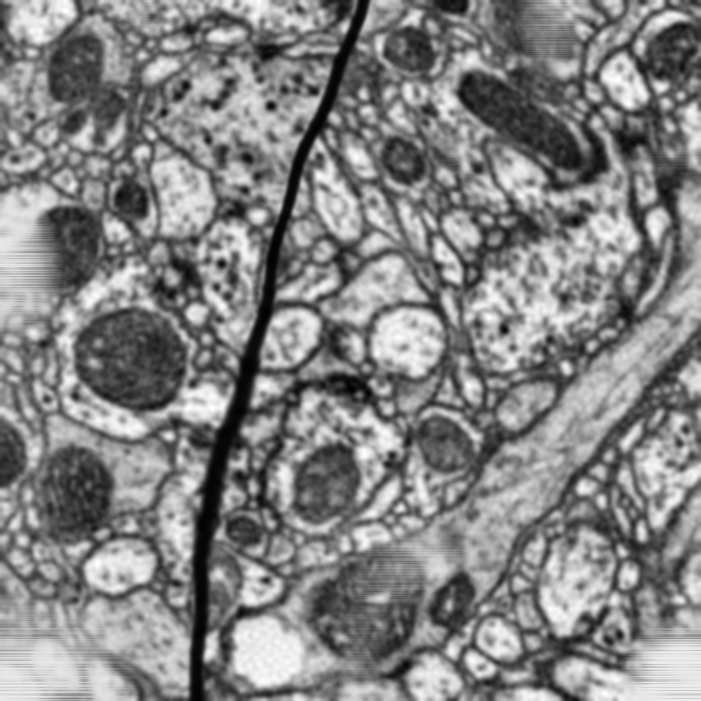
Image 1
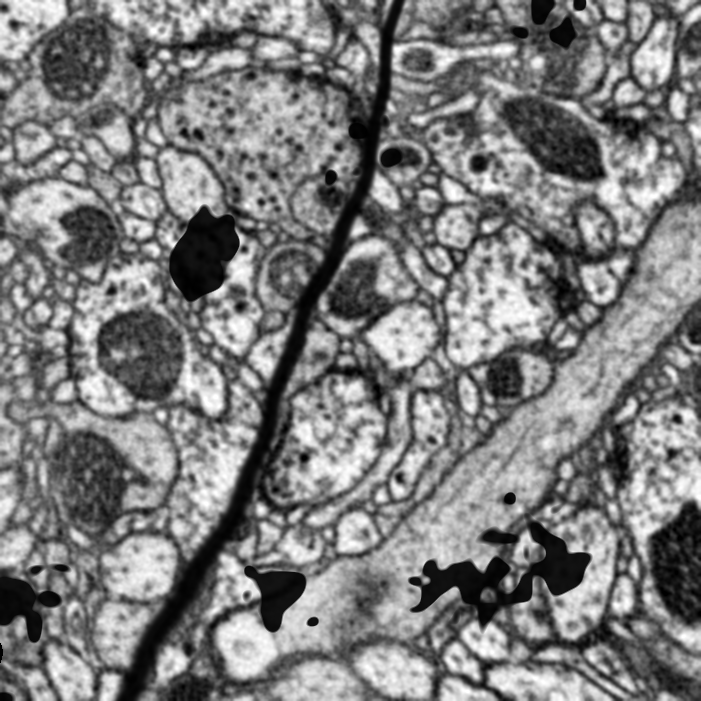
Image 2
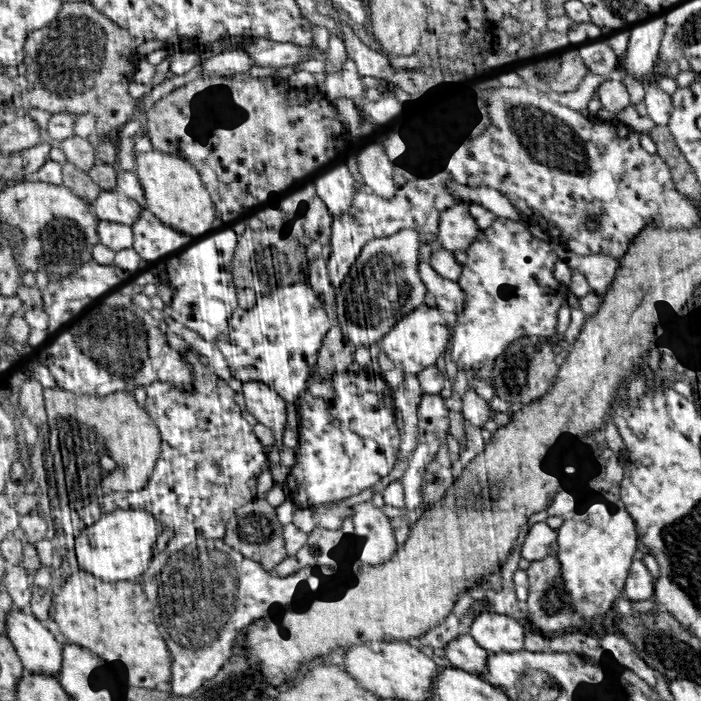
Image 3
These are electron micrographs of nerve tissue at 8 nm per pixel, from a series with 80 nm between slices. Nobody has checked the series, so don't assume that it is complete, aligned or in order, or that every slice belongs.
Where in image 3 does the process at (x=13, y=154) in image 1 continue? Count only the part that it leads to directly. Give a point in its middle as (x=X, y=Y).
(x=23, y=134)

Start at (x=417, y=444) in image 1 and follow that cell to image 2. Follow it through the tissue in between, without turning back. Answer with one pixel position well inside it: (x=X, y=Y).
(x=431, y=420)

